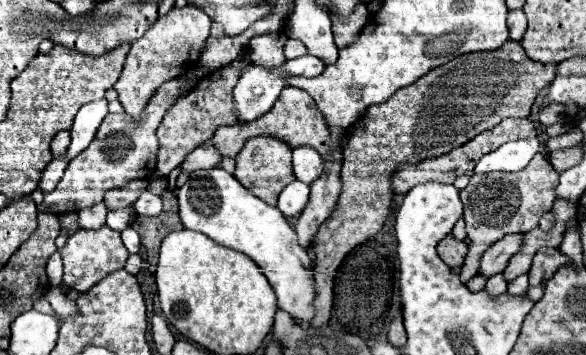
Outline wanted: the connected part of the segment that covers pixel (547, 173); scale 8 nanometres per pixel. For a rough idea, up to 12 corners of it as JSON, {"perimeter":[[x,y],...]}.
{"perimeter":[[542,154],[460,190],[470,250],[462,284],[506,234],[538,226],[558,172]]}

